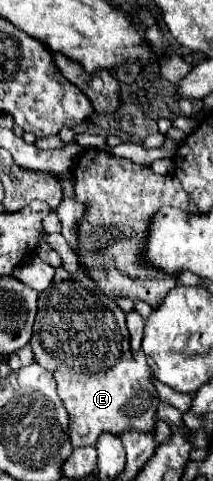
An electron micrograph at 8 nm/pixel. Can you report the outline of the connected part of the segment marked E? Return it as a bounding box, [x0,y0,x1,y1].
[30,267,160,449]

